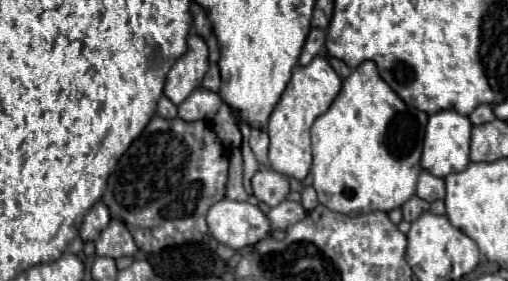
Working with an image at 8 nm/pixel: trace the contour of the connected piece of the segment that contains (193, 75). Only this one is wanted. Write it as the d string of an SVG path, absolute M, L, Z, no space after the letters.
M192 33L188 37L188 51L180 59L176 59L176 63L168 71L164 95L174 105L180 105L202 83L206 71L208 71L208 47L202 37Z

